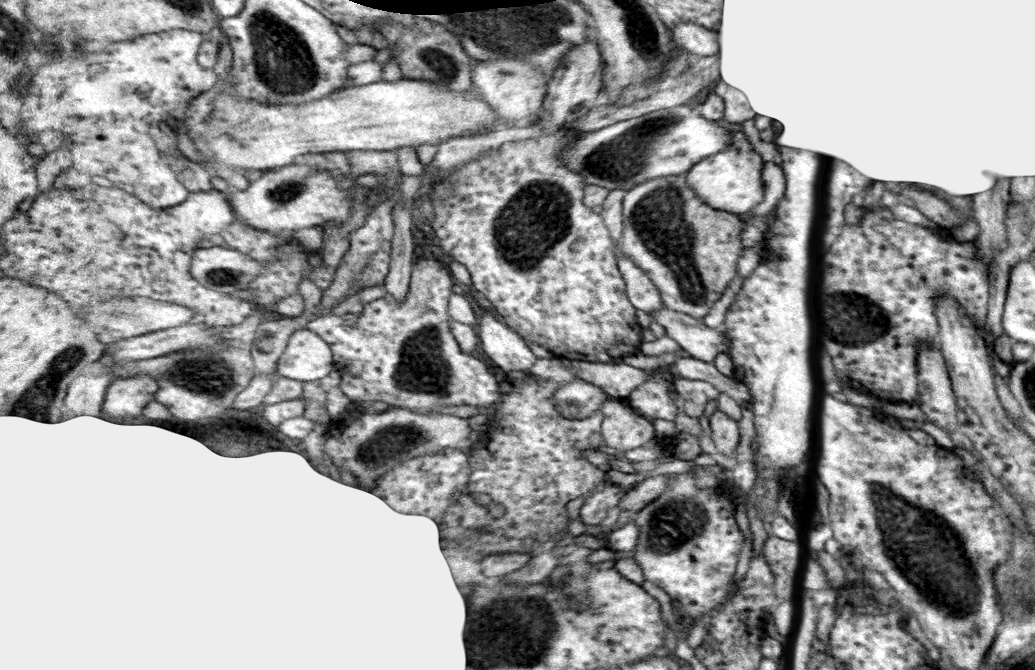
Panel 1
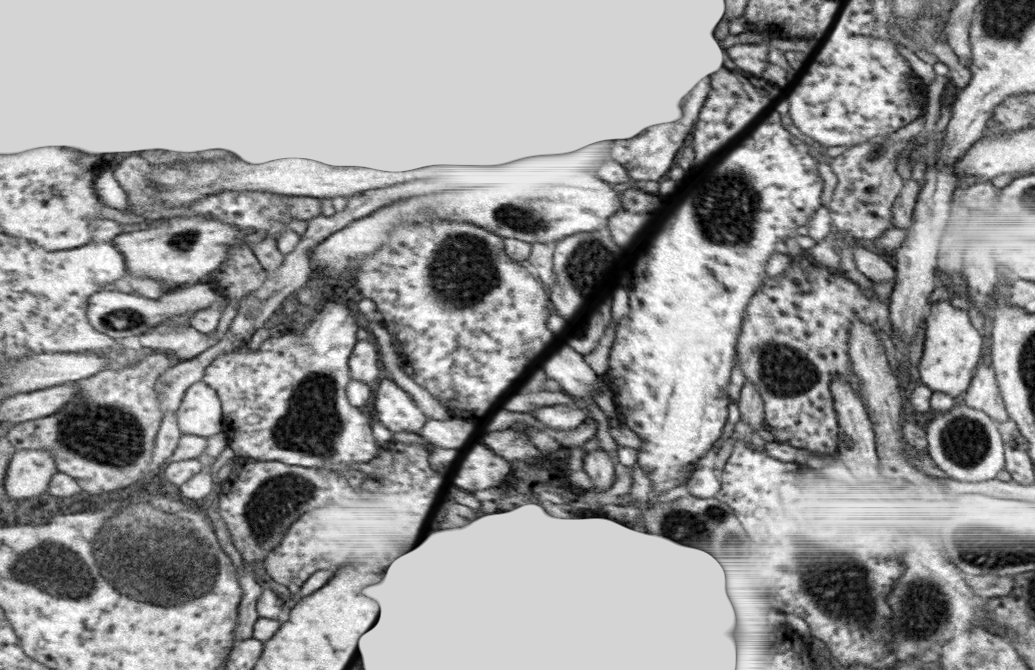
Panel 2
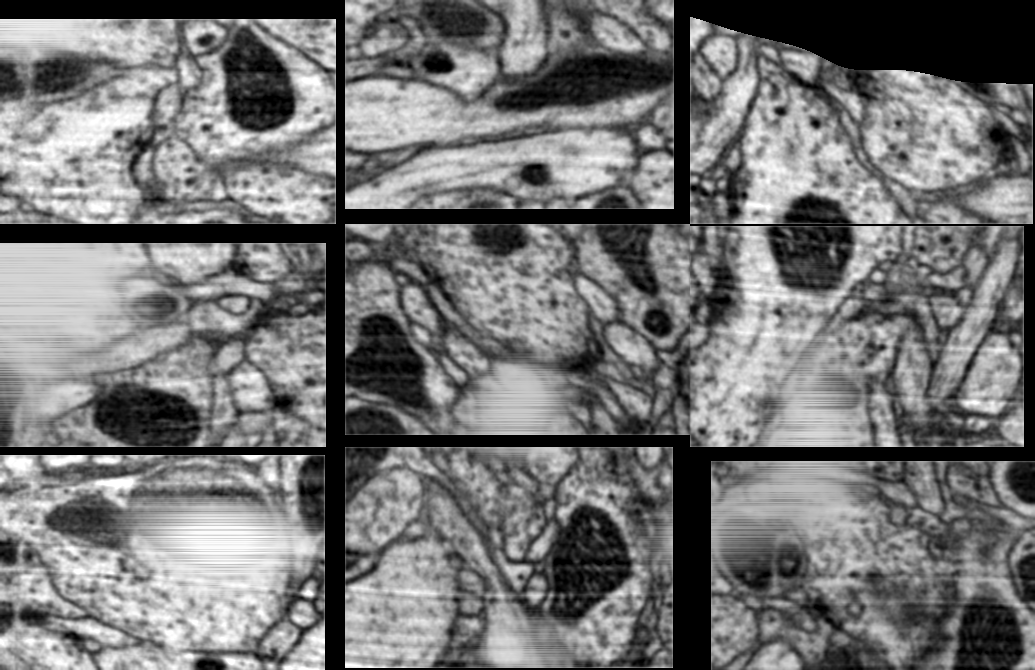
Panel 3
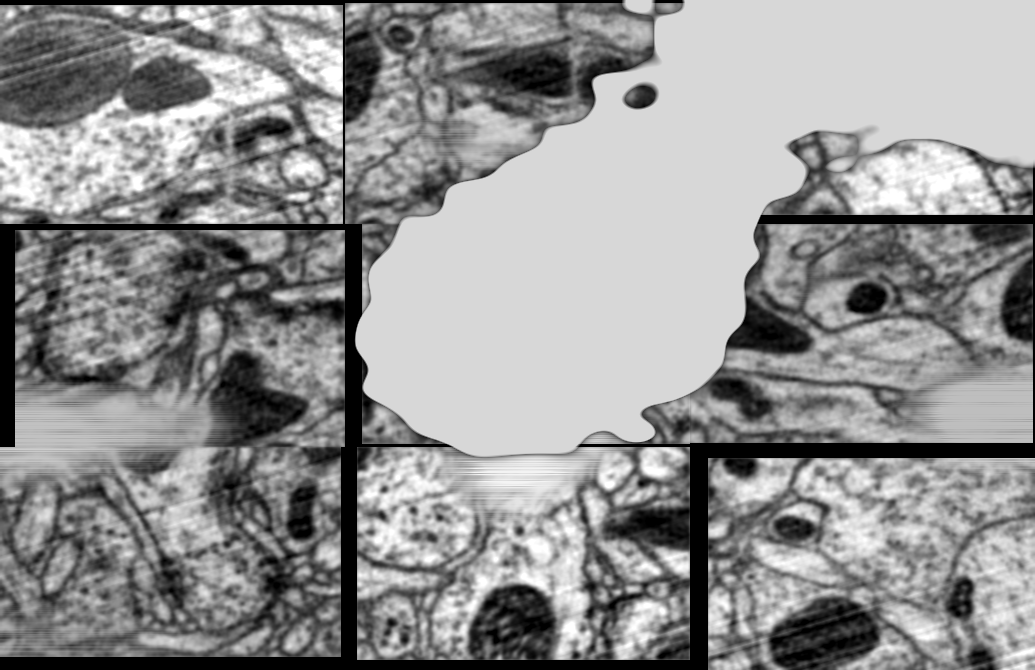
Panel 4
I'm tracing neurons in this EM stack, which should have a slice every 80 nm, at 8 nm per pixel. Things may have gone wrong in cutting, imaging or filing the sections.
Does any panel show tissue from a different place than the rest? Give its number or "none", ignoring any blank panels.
none

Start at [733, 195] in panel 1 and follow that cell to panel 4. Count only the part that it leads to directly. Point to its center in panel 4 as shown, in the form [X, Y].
[632, 624]

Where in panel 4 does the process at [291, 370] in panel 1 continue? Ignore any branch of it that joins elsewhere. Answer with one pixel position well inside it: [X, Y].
[714, 617]

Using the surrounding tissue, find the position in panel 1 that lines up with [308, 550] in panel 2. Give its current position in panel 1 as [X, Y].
[410, 505]

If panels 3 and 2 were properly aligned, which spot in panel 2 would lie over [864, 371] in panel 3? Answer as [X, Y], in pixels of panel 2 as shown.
[817, 346]

